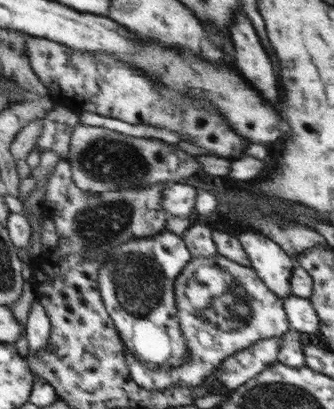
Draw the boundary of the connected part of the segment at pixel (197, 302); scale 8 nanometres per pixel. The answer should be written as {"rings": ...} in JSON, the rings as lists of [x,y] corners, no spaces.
{"rings":[[[214,254],[210,258],[194,257],[192,267],[186,267],[174,283],[178,291],[178,311],[182,311],[182,332],[189,357],[182,365],[168,370],[146,368],[125,349],[129,373],[138,387],[150,390],[170,389],[172,385],[198,386],[224,358],[246,349],[250,344],[270,338],[280,338],[289,327],[284,300],[262,283],[250,266],[238,265]]]}

